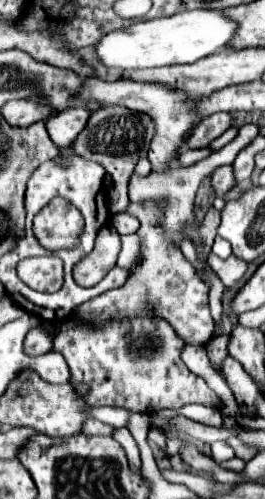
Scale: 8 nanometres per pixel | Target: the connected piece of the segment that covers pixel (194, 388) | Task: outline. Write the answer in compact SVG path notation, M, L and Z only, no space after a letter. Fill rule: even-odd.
M138 316L134 320L126 320L120 324L108 324L100 330L82 326L80 322L72 322L66 320L62 322L60 334L54 338L54 350L60 352L70 368L70 384L74 388L74 392L78 394L80 400L86 402L86 406L120 406L128 412L154 412L160 408L182 408L184 404L204 404L210 408L224 408L222 400L208 388L208 384L192 374L190 370L186 370L186 366L182 366L180 360L180 350L186 342L182 342L182 338L178 338L174 334L174 328L168 322L162 322L160 318L148 318L148 316ZM76 384L86 384L88 392L80 394L76 390Z

